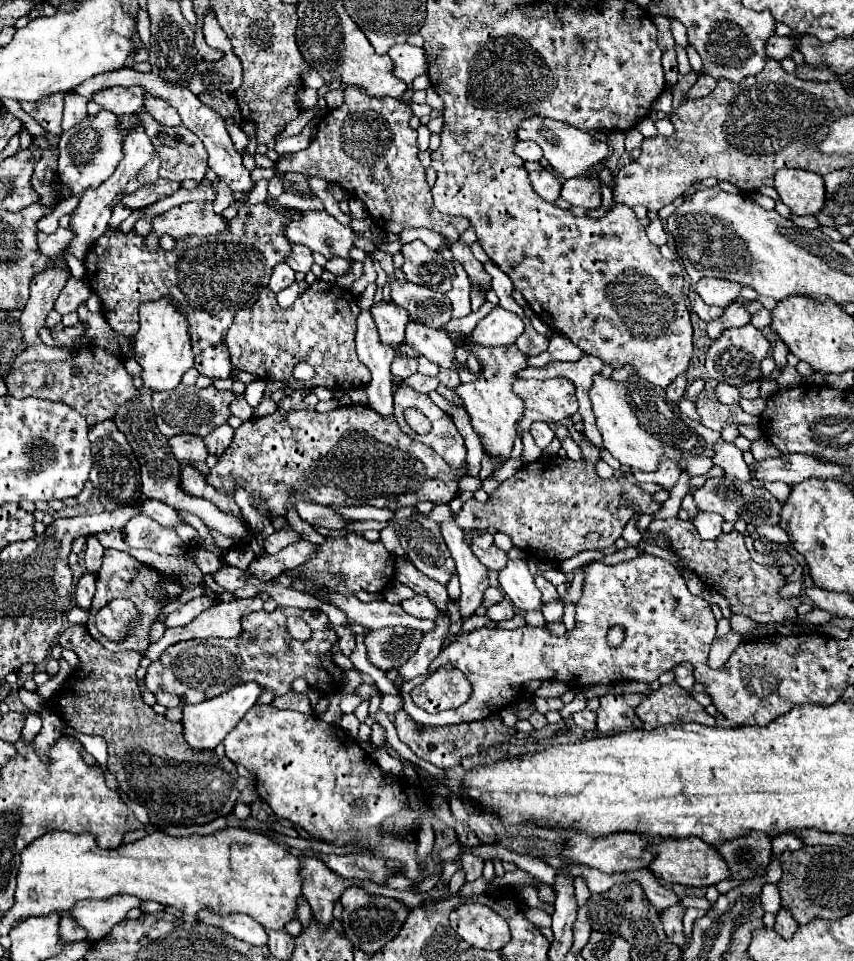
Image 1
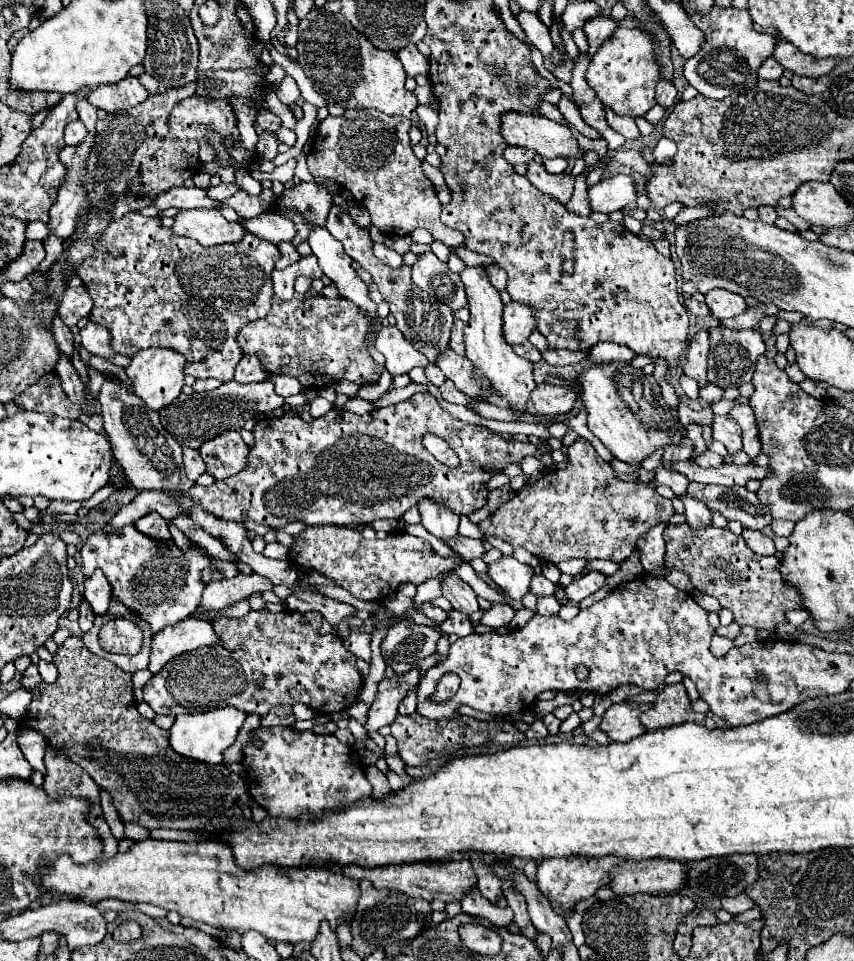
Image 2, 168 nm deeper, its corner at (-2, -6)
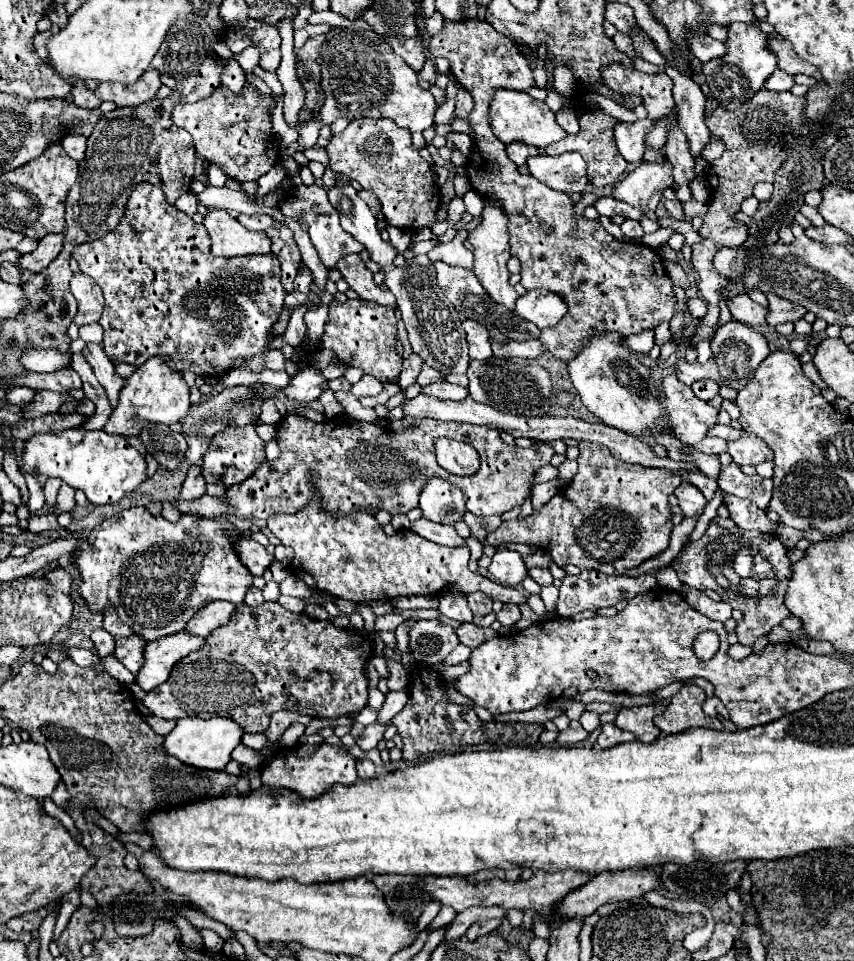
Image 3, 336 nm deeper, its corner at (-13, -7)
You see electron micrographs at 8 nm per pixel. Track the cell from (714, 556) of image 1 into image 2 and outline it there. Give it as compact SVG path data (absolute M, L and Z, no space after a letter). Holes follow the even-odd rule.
M687 523L669 525L665 529L665 543L665 567L687 573L695 589L719 599L721 607L729 609L741 627L753 625L757 629L775 631L777 625L787 623L787 611L803 609L799 591L781 575L781 561L774 555L753 553L745 539L733 535L729 529L707 527L693 531Z

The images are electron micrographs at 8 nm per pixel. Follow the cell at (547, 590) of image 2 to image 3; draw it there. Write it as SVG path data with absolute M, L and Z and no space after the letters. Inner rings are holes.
M530 568L530 570L528 570L528 574L530 574L530 576L532 576L540 586L552 584L552 580L554 580L548 568Z

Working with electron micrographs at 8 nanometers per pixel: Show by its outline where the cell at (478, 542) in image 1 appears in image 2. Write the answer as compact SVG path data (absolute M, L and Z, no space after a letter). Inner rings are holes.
M457 537L449 543L449 547L459 553L465 561L473 561L477 557L483 557L485 555L485 545L483 545L483 539L469 539L469 537Z

